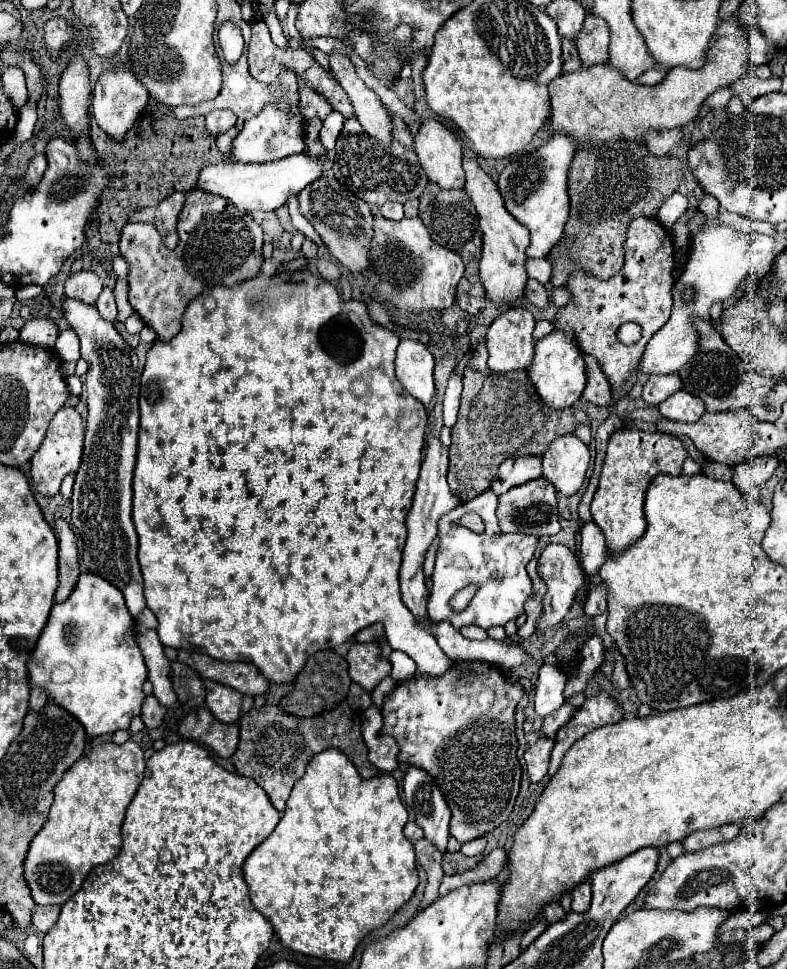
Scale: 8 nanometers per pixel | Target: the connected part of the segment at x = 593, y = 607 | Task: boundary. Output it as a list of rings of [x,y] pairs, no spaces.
[[[598,582],[596,586],[590,588],[586,600],[584,600],[584,612],[586,616],[594,618],[594,616],[600,616],[606,612],[606,594],[608,594],[608,588],[604,586],[604,582]]]

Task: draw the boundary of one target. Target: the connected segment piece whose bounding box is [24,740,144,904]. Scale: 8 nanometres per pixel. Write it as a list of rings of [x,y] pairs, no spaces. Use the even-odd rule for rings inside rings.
[[[128,740],[122,746],[114,742],[102,742],[100,746],[92,748],[84,758],[80,758],[80,762],[74,762],[74,766],[66,770],[64,778],[54,788],[54,802],[50,806],[48,822],[32,840],[24,864],[24,876],[36,904],[64,904],[82,888],[84,878],[94,866],[110,862],[120,852],[122,848],[120,826],[126,808],[134,798],[142,778],[144,778],[144,752],[132,740]]]

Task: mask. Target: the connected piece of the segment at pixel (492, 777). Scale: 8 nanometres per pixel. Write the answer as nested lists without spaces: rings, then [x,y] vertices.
[[[456,662],[440,678],[412,678],[400,682],[382,706],[384,734],[398,740],[400,764],[414,764],[424,768],[440,784],[448,806],[452,808],[450,834],[460,842],[486,836],[500,826],[512,812],[520,788],[520,762],[516,758],[518,740],[514,732],[514,710],[524,690],[518,682],[508,680],[496,666],[486,662]]]

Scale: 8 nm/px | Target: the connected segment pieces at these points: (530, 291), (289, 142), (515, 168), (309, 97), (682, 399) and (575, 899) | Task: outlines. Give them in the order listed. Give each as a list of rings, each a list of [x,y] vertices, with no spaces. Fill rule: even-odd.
[[[528,278],[528,282],[526,282],[524,298],[530,300],[536,308],[546,308],[546,306],[550,304],[550,298],[548,298],[546,286],[542,286],[538,280],[532,280],[532,278]]]
[[[280,100],[280,102],[268,104],[256,118],[246,120],[244,128],[238,132],[238,136],[232,142],[228,160],[238,164],[264,164],[264,162],[276,162],[286,156],[304,152],[306,142],[304,142],[304,130],[302,130],[302,116],[300,112],[292,116],[286,108],[288,108],[288,102]]]
[[[556,134],[536,152],[508,164],[498,178],[498,190],[506,202],[506,210],[530,230],[530,246],[526,250],[528,258],[546,258],[562,236],[570,208],[566,180],[574,154],[576,142],[570,136]]]
[[[300,84],[300,112],[304,114],[304,120],[310,120],[314,116],[318,118],[326,118],[332,112],[332,106],[312,88],[308,88],[306,84]]]
[[[678,390],[668,400],[664,400],[658,406],[658,410],[668,420],[676,420],[676,422],[696,422],[704,414],[704,402],[700,402],[700,398],[684,392],[684,390]]]
[[[582,882],[572,890],[572,912],[586,912],[590,906],[590,882]]]

